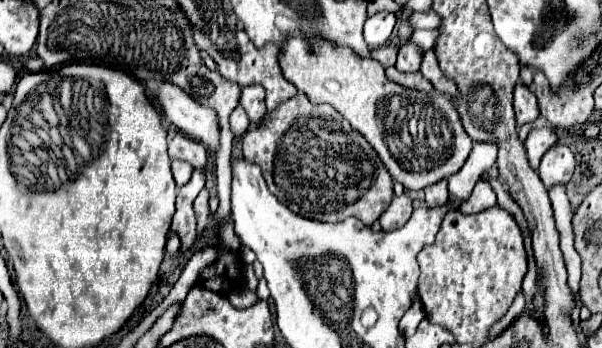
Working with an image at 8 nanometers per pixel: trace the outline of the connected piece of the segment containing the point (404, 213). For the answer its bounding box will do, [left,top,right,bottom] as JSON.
[381,195,411,231]

